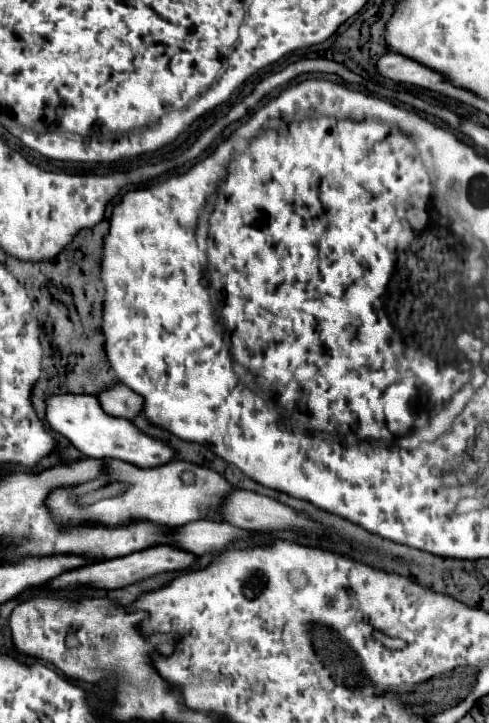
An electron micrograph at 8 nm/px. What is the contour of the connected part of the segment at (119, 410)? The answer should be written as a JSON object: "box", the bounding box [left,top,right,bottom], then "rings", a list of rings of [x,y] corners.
{"box":[99,385,143,419],"rings":[[[113,385],[109,391],[103,391],[99,403],[109,415],[121,419],[135,419],[143,411],[143,397],[125,385]]]}

